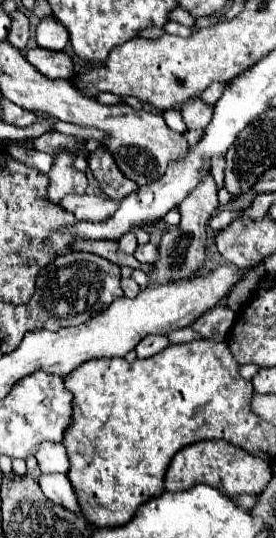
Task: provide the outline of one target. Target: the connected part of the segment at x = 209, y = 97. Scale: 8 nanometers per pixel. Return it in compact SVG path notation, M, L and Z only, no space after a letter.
M211 84L201 96L197 96L199 100L203 100L205 104L215 104L217 96L221 96L221 88L225 88L225 84Z

